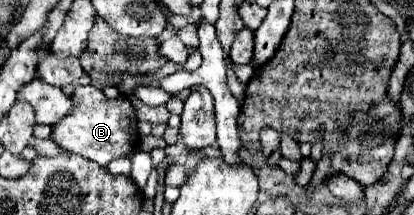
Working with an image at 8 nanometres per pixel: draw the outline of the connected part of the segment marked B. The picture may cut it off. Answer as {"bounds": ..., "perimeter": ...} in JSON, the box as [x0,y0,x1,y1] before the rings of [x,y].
{"bounds":[52,86,138,166],"perimeter":[[[76,86],[76,90],[72,92],[72,102],[72,112],[52,126],[52,140],[62,150],[80,154],[88,160],[98,162],[100,166],[108,166],[108,162],[112,162],[114,158],[132,154],[138,142],[138,122],[134,108],[130,100],[126,100],[126,96],[110,100],[96,86]]]}

